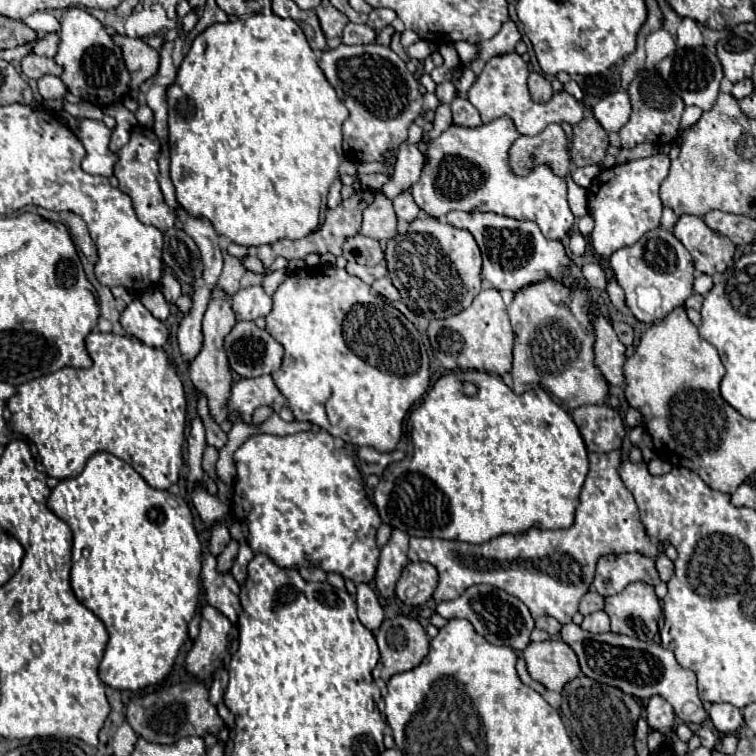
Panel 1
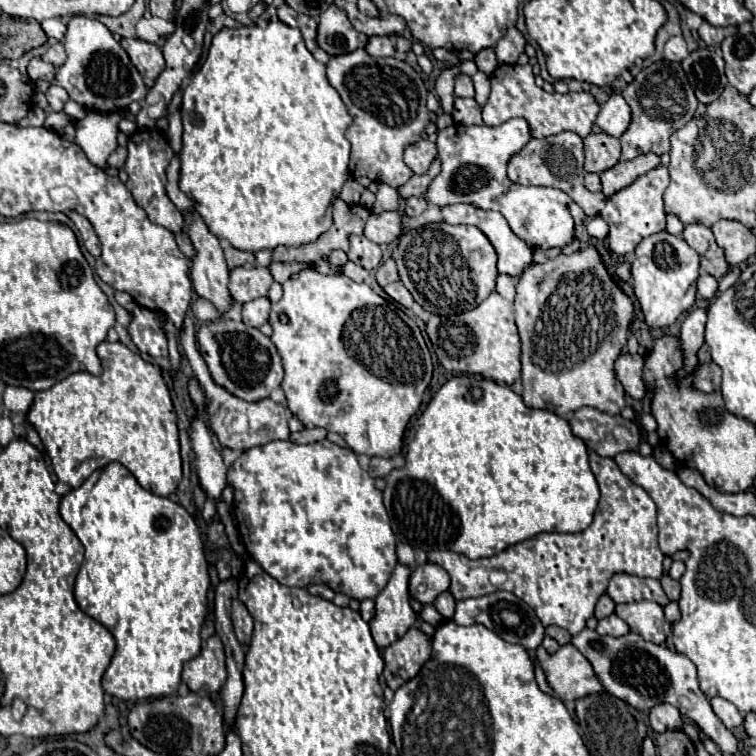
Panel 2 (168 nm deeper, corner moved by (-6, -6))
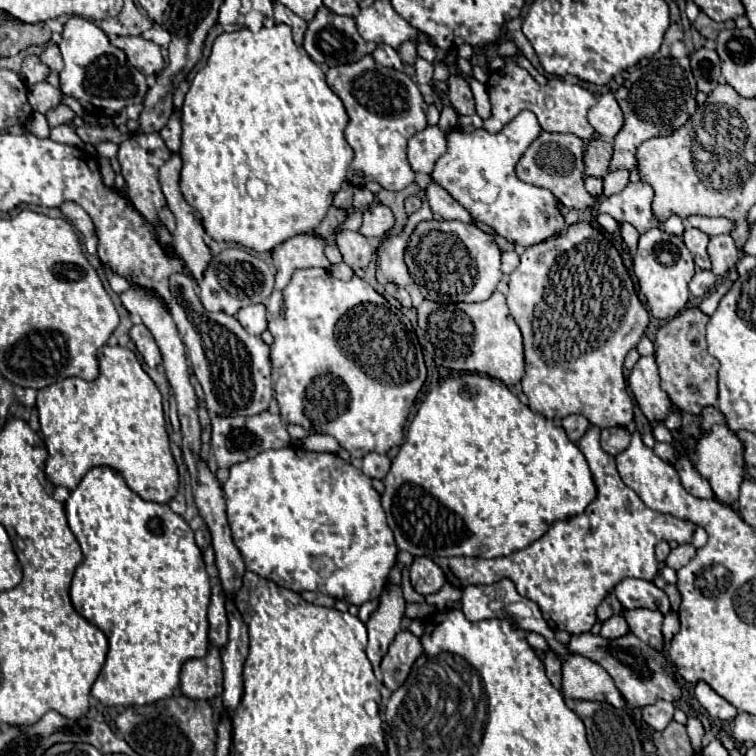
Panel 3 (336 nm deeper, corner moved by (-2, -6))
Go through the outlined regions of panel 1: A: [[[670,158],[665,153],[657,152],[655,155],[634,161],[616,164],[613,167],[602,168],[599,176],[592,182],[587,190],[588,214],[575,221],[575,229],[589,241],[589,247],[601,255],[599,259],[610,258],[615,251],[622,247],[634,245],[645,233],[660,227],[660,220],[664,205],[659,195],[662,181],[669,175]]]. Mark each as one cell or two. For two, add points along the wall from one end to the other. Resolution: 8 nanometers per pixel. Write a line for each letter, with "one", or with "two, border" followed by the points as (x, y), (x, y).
A: two, border (588, 213), (593, 220), (593, 227), (588, 239)

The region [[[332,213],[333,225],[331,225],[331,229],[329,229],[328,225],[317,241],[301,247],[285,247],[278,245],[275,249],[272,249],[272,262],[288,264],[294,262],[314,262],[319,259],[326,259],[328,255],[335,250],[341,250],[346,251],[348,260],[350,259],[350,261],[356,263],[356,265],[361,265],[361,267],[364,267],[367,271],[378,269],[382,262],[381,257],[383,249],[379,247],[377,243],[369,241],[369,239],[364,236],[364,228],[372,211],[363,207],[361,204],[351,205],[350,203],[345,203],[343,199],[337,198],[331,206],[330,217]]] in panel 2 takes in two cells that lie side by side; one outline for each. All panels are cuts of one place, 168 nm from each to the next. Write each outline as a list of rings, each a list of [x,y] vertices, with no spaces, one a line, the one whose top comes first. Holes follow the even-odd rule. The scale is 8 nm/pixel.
[[[337,198],[331,206],[330,217],[332,213],[331,229],[328,225],[317,241],[301,247],[278,245],[272,249],[272,262],[314,262],[326,259],[335,250],[348,252],[352,235],[364,236],[364,228],[372,211],[361,204],[351,205]]]
[[[352,235],[350,238],[350,249],[346,252],[348,260],[356,263],[356,265],[361,265],[367,271],[373,271],[378,269],[381,264],[383,249],[369,241],[365,236]]]

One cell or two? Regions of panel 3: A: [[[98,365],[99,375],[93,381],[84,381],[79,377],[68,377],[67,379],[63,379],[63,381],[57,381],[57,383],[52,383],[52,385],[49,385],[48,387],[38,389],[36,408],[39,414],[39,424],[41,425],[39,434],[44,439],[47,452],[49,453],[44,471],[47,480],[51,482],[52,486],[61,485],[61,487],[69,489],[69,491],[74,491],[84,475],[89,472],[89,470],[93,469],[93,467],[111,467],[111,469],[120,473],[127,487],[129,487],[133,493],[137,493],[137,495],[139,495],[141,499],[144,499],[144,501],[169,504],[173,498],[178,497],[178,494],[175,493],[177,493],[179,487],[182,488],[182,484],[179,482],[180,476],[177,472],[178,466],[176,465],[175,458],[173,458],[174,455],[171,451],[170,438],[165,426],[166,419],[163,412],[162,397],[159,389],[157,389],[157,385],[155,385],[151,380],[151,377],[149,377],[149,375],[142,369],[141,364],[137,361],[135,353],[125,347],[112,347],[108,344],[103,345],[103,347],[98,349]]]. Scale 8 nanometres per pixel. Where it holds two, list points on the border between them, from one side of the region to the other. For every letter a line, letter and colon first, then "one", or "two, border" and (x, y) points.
A: one

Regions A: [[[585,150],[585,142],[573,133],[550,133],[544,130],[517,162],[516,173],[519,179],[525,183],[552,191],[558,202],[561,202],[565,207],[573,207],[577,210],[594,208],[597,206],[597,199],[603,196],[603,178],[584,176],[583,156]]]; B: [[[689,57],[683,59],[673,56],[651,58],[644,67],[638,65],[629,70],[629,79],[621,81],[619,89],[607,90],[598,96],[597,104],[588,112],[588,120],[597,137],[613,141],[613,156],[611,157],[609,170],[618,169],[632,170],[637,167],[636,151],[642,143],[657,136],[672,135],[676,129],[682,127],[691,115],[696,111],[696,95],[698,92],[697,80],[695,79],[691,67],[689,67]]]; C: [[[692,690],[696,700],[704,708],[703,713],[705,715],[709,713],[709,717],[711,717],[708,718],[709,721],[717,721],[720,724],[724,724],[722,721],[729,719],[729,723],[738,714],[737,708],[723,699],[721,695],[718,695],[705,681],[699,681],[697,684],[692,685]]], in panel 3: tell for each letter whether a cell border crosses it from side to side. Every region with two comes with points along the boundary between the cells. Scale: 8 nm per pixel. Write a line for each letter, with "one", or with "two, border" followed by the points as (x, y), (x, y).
A: two, border (584, 176), (584, 188), (596, 199)
B: two, border (613, 90), (614, 98), (623, 116), (622, 127), (614, 135), (613, 140)
C: one

